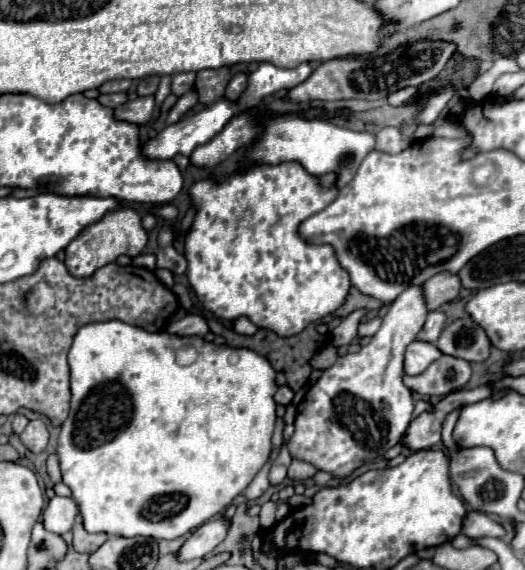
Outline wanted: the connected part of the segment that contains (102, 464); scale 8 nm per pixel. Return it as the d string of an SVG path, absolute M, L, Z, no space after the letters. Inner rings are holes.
M101 321L83 325L71 345L69 351L69 367L71 367L71 411L65 423L61 425L57 457L61 463L63 483L71 489L75 503L83 515L85 529L89 533L107 533L119 537L153 537L153 539L179 539L193 529L201 527L205 521L223 513L231 501L245 491L245 487L253 481L259 469L267 463L271 453L271 437L275 427L275 401L273 395L277 391L275 371L265 357L251 349L233 349L227 345L213 345L203 341L201 337L177 337L167 331L149 333L141 327L123 323L123 321Z

